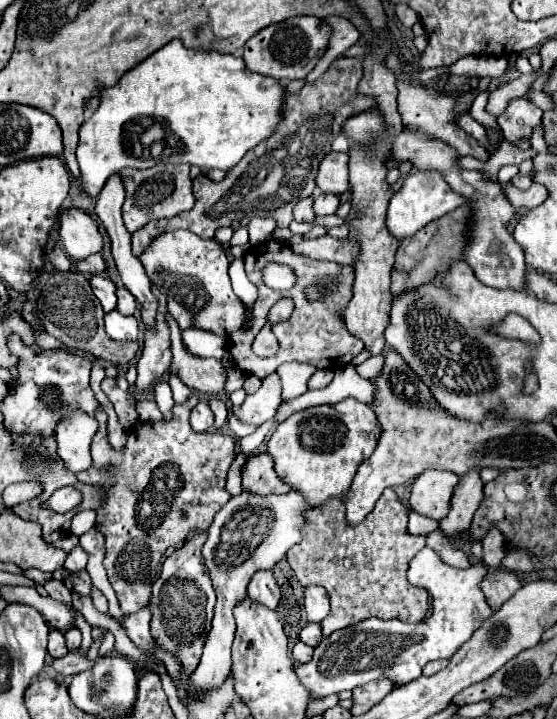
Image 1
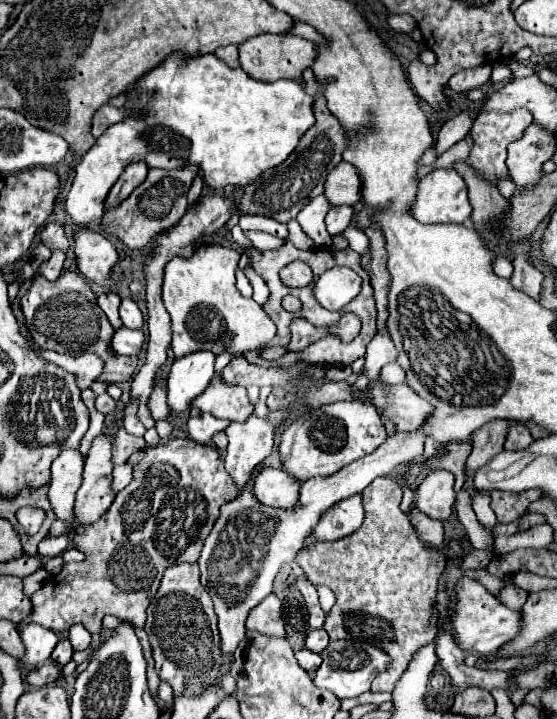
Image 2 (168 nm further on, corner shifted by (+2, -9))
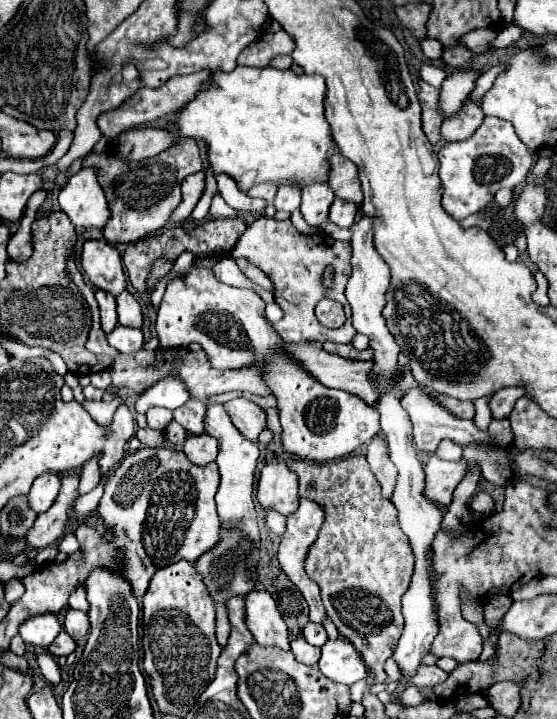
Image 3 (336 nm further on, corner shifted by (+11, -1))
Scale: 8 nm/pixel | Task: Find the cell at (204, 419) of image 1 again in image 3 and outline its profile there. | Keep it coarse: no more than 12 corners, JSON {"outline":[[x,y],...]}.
{"outline":[[192,399],[174,409],[174,421],[188,433],[204,433],[206,405]]}

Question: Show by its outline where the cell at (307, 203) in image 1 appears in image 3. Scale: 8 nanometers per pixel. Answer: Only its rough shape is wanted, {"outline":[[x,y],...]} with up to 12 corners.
{"outline":[[328,183],[302,189],[300,211],[308,225],[322,225],[334,193]]}

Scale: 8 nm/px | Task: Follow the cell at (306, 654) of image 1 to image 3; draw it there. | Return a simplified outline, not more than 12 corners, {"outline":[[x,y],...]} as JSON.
{"outline":[[304,637],[290,643],[294,657],[304,665],[316,665],[320,647]]}

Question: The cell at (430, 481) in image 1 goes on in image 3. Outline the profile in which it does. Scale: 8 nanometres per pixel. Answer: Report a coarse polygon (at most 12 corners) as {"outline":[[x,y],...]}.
{"outline":[[432,455],[424,465],[426,495],[448,507],[468,463]]}

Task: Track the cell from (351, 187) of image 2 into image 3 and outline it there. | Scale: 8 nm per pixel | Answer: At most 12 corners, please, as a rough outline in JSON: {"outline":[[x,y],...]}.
{"outline":[[340,151],[332,155],[328,185],[334,195],[362,203],[358,167]]}

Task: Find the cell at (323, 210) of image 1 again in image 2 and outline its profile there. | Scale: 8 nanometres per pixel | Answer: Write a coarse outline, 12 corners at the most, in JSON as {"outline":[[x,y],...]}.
{"outline":[[329,207],[329,235],[341,235],[351,225],[353,209]]}

